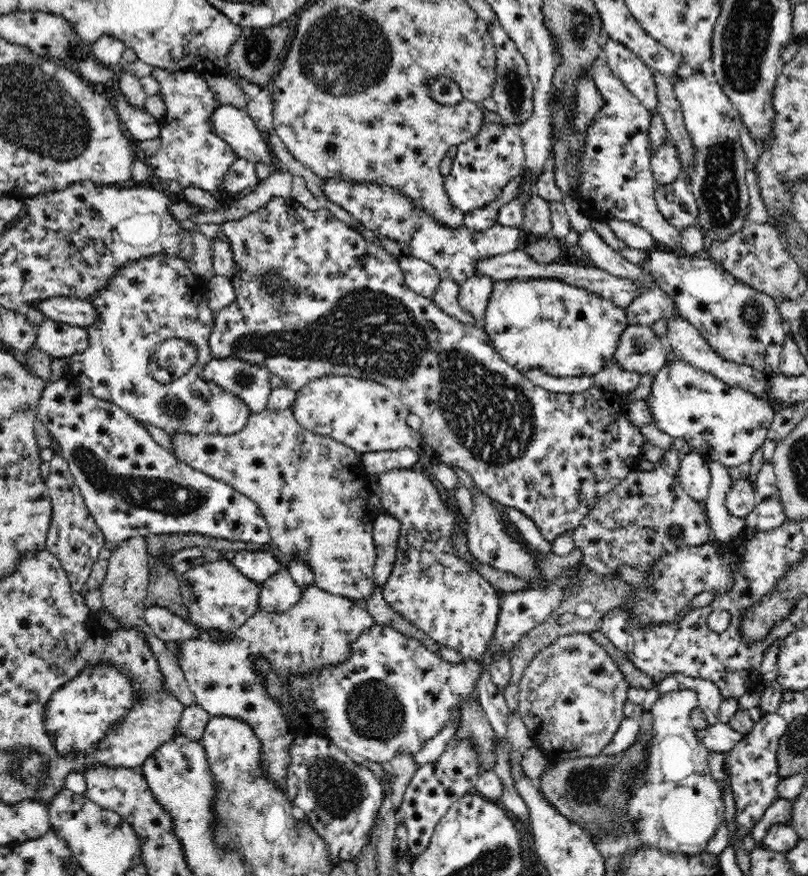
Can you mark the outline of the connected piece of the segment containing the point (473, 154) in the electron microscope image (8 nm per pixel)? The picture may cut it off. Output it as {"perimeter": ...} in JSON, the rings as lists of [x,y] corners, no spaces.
{"perimeter":[[[486,124],[472,140],[458,146],[458,154],[454,158],[454,168],[448,178],[444,178],[446,198],[450,198],[450,206],[460,210],[462,214],[470,214],[472,210],[484,210],[484,206],[492,206],[496,198],[500,198],[502,190],[516,178],[524,174],[526,150],[524,140],[520,140],[518,130],[514,126],[496,126]]]}

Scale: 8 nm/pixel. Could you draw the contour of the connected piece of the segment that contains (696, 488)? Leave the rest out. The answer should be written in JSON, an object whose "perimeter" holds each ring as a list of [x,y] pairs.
{"perimeter":[[[698,452],[686,454],[680,462],[678,480],[680,480],[682,488],[694,500],[698,500],[698,502],[706,500],[710,494],[710,486],[712,486],[712,472],[710,472],[708,460]]]}

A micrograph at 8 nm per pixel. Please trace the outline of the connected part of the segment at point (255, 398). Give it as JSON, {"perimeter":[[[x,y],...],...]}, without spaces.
{"perimeter":[[[210,360],[204,368],[204,378],[208,382],[214,382],[228,394],[234,394],[244,402],[248,408],[248,414],[254,416],[258,412],[264,412],[268,406],[270,390],[270,370],[264,366],[254,366],[246,360]]]}

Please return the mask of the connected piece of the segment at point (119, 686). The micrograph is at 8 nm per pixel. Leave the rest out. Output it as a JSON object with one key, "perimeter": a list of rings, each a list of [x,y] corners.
{"perimeter":[[[100,666],[100,670],[92,670],[92,674],[80,674],[76,682],[64,682],[58,690],[60,694],[54,694],[46,702],[44,724],[60,750],[88,750],[88,746],[92,746],[124,710],[128,710],[128,702],[132,702],[128,678],[116,674],[112,666]]]}

